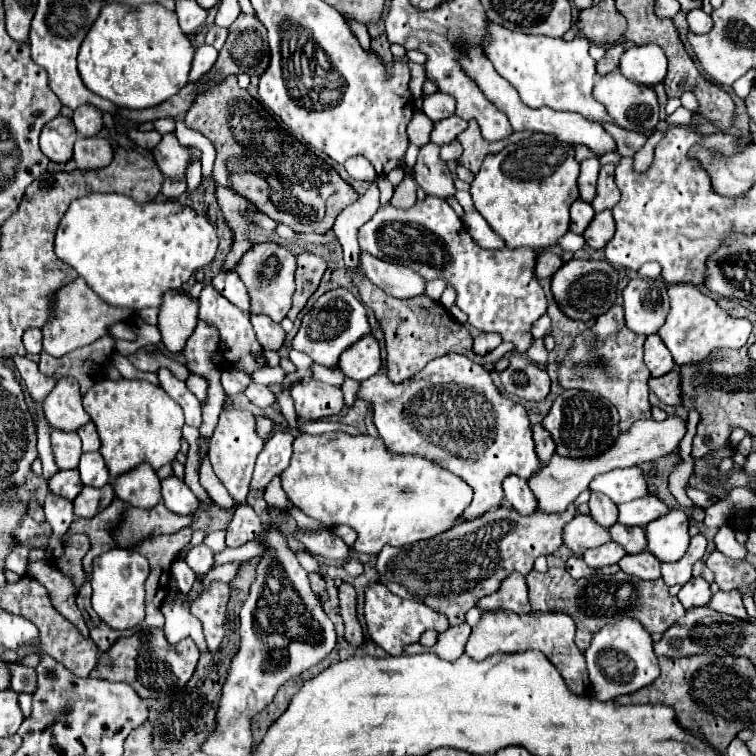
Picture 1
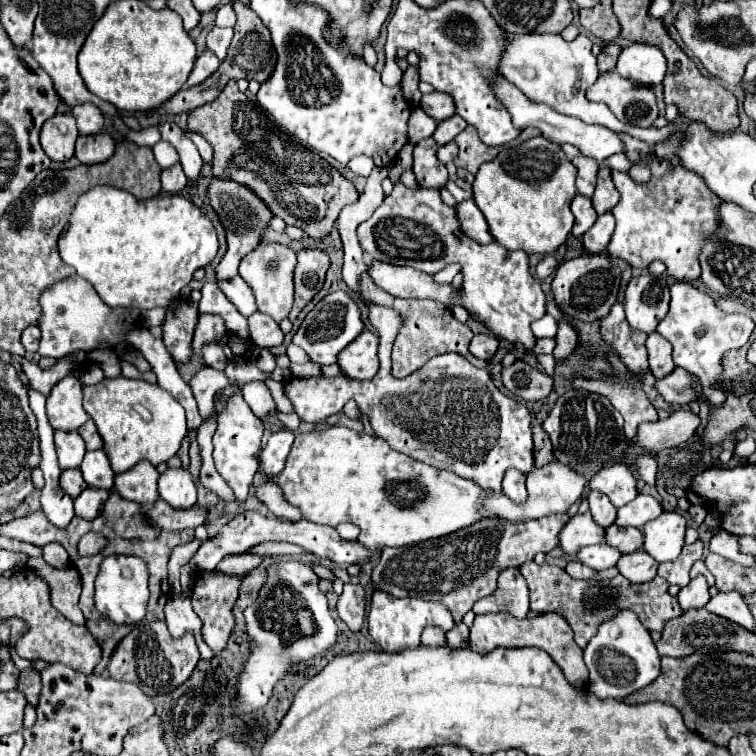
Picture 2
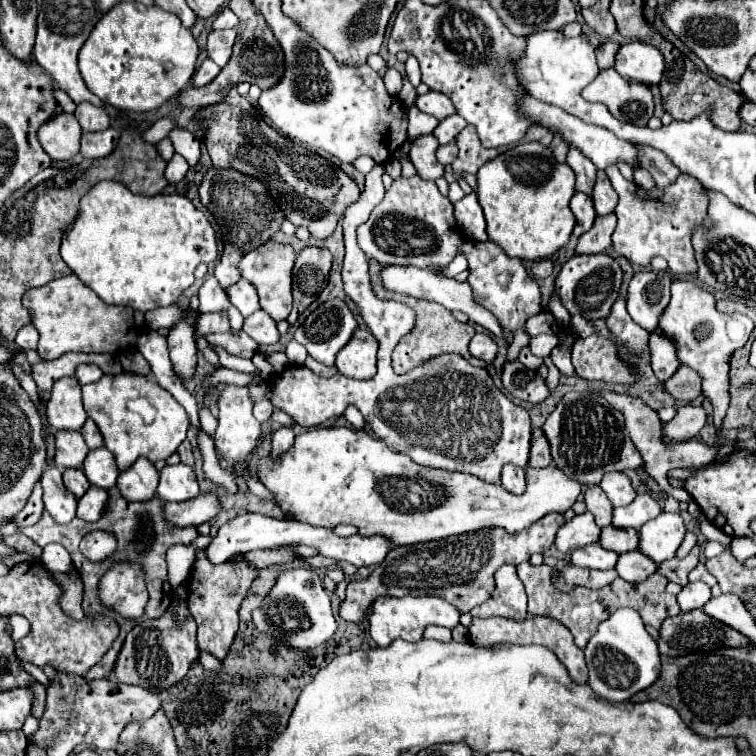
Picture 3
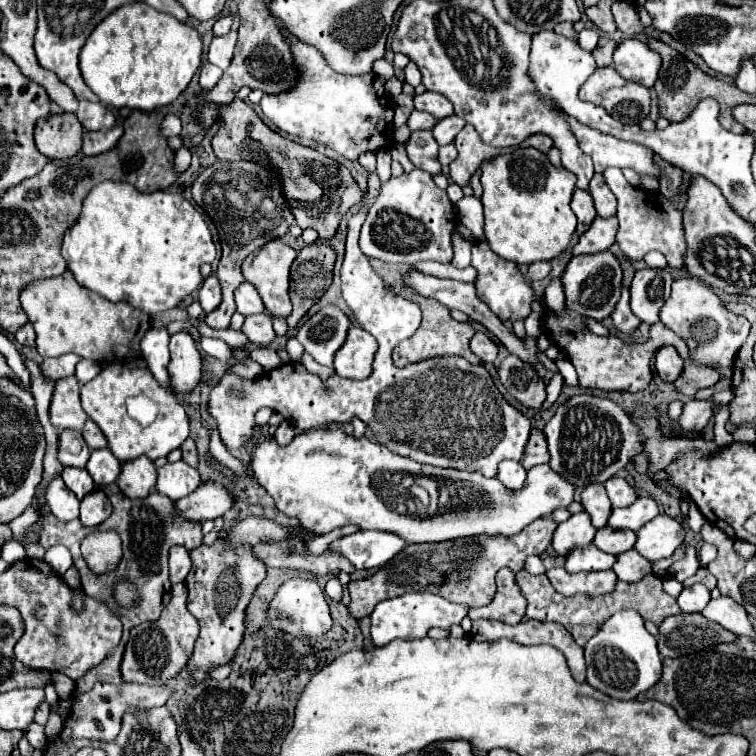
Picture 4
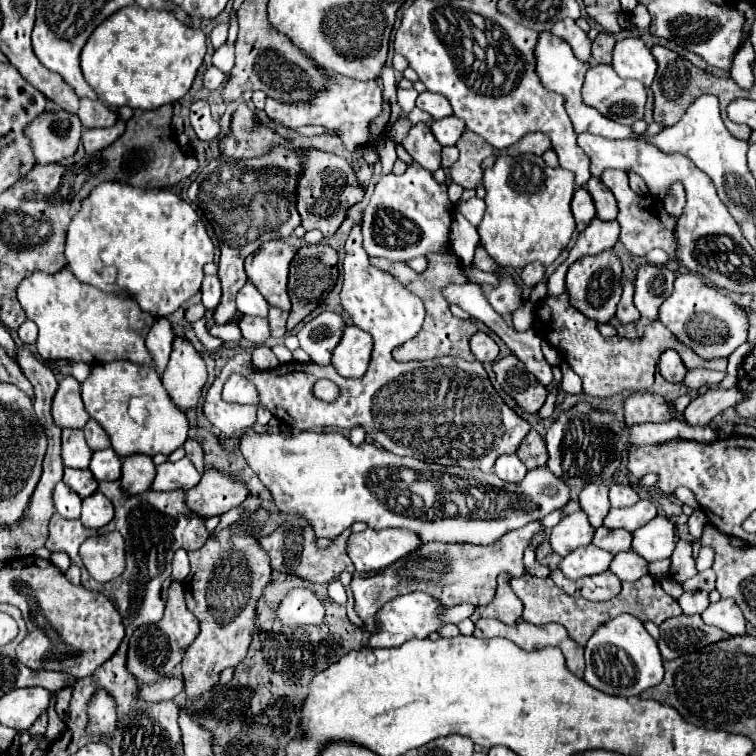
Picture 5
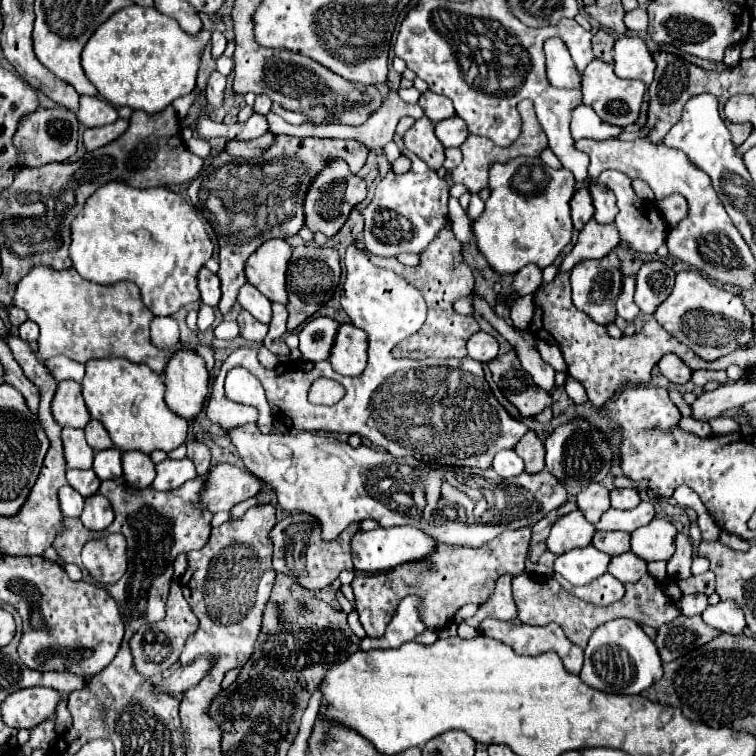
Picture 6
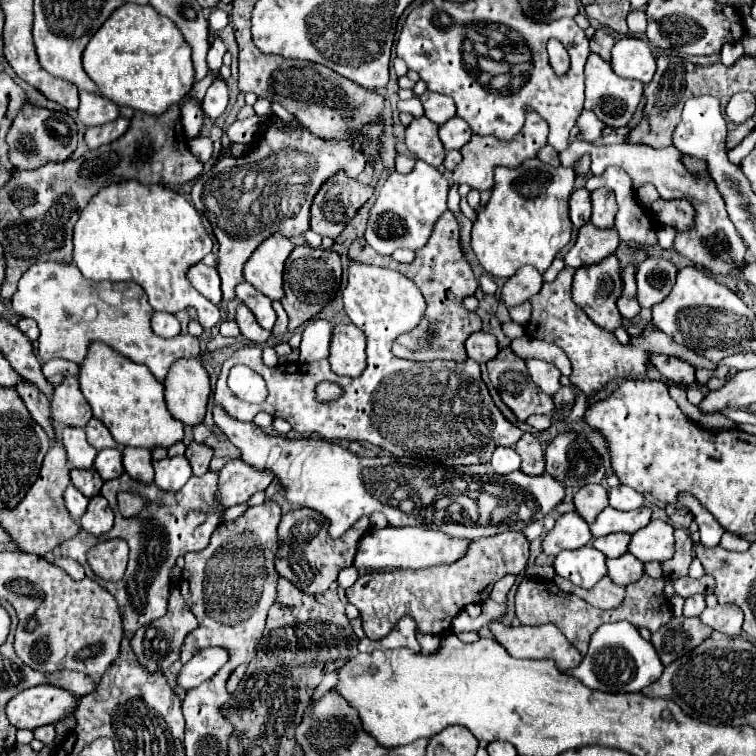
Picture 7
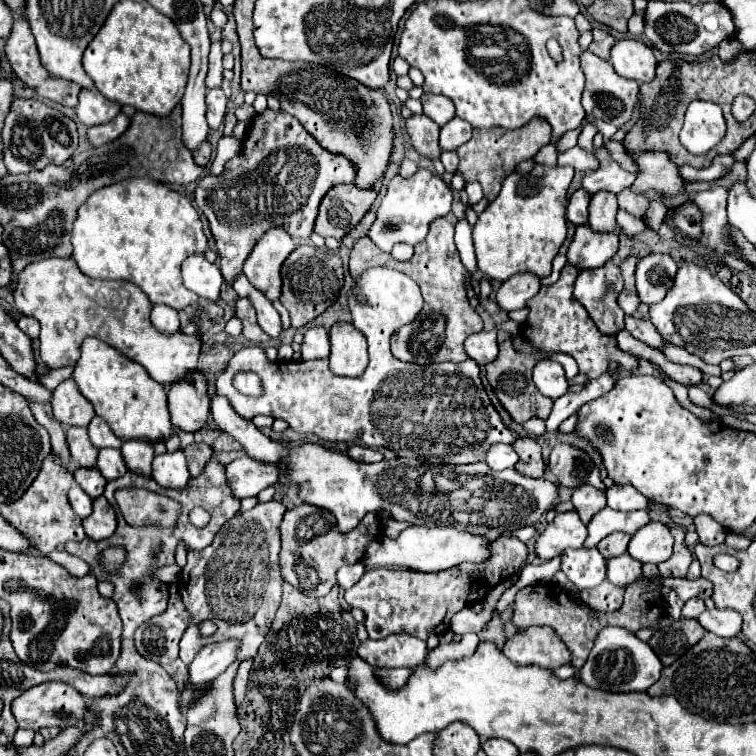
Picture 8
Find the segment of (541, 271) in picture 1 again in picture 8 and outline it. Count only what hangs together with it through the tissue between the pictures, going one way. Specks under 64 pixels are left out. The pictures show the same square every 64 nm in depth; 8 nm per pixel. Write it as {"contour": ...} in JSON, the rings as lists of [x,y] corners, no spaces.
{"contour":[[[520,272],[508,278],[496,292],[496,302],[502,310],[512,312],[524,308],[526,302],[540,290],[540,278],[532,272]]]}

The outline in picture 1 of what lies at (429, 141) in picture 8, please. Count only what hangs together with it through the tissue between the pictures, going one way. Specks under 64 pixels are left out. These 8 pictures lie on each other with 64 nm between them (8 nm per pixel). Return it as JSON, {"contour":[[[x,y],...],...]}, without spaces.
{"contour":[[[432,142],[420,148],[420,154],[414,166],[414,178],[416,178],[416,184],[428,196],[448,200],[448,198],[454,198],[456,194],[452,174],[446,162],[440,158],[440,148]]]}

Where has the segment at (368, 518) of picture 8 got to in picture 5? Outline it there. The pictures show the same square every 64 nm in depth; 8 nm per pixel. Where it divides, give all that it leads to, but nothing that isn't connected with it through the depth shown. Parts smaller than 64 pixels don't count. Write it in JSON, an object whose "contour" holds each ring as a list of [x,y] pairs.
{"contour":[[[294,516],[294,518],[286,520],[284,524],[280,524],[270,536],[260,538],[260,546],[268,552],[272,570],[296,574],[312,584],[316,584],[316,578],[320,582],[330,582],[342,570],[354,574],[354,564],[346,554],[346,536],[338,536],[326,550],[318,550],[318,552],[316,552],[314,540],[316,540],[316,536],[312,534],[312,528],[308,528],[308,522],[304,522],[300,516]]]}

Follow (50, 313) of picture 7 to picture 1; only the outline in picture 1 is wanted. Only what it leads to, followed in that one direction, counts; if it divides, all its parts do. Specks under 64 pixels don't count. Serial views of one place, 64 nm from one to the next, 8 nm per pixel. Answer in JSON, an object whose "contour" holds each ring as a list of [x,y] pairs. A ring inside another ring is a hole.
{"contour":[[[82,278],[74,280],[70,286],[64,286],[56,292],[56,316],[48,320],[44,326],[44,352],[50,356],[64,356],[76,348],[82,348],[86,344],[92,344],[100,336],[108,334],[108,326],[116,322],[124,322],[128,316],[126,308],[114,308],[112,304],[104,302],[96,292],[92,292]],[[116,310],[118,310],[118,320],[116,320]]]}

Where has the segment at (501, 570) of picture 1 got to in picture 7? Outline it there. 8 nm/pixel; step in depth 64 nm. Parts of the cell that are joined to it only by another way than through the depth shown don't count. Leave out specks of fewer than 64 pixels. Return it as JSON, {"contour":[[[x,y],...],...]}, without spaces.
{"contour":[[[504,532],[492,538],[482,538],[472,542],[468,552],[450,564],[438,564],[432,568],[420,570],[386,570],[376,574],[360,574],[354,586],[346,590],[348,600],[360,610],[362,628],[368,638],[380,640],[384,638],[398,618],[404,614],[412,614],[418,624],[418,632],[424,634],[444,634],[452,618],[466,606],[466,604],[480,604],[484,602],[492,586],[506,574],[522,574],[528,560],[528,540],[522,532]]]}

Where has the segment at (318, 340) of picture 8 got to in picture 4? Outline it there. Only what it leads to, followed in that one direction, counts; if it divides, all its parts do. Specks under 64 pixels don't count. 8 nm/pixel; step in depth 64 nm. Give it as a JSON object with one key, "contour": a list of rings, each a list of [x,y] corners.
{"contour":[[[328,304],[298,328],[296,340],[318,364],[332,366],[334,352],[338,352],[344,344],[350,326],[352,322],[346,312]]]}

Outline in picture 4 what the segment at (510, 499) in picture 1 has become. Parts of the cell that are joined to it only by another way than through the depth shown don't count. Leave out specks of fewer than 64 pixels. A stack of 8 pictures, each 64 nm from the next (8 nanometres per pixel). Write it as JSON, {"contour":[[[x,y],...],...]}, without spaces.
{"contour":[[[512,460],[500,462],[498,480],[510,490],[520,490],[524,486],[524,480],[526,480],[526,470],[520,462],[512,462]]]}

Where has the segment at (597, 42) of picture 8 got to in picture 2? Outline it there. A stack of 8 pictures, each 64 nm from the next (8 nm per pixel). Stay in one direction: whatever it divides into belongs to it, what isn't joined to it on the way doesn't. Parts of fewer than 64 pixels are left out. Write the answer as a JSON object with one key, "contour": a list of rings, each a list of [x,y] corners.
{"contour":[[[614,42],[614,44],[606,44],[606,46],[602,48],[600,56],[598,56],[598,68],[600,68],[600,72],[614,70],[620,52],[622,52],[622,46],[620,46],[620,44],[616,44],[616,42]]]}

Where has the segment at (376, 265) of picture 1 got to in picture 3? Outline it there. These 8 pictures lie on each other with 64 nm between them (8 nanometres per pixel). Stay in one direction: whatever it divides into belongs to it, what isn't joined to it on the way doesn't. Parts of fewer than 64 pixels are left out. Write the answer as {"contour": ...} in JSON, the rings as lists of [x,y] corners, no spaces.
{"contour":[[[382,266],[380,270],[380,278],[386,290],[404,294],[404,296],[414,296],[414,298],[424,298],[424,300],[432,300],[442,304],[448,310],[462,310],[464,314],[468,314],[468,318],[484,328],[488,328],[492,334],[496,336],[504,336],[496,318],[492,318],[492,314],[488,314],[486,310],[480,310],[480,306],[476,306],[476,302],[472,302],[472,290],[468,290],[466,282],[456,282],[454,278],[444,278],[436,272],[430,270],[420,270],[414,266]]]}

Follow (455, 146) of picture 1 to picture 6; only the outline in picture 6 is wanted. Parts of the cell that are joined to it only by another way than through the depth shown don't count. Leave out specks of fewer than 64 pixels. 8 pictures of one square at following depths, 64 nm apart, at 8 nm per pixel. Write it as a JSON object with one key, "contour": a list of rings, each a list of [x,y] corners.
{"contour":[[[446,148],[446,160],[444,160],[444,168],[446,170],[456,168],[456,164],[460,164],[460,160],[462,160],[460,148]]]}

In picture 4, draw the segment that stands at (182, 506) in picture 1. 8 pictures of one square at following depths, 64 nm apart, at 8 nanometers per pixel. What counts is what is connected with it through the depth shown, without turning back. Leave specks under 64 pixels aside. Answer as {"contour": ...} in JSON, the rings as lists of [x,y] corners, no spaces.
{"contour":[[[174,462],[158,468],[158,482],[156,492],[168,496],[172,502],[192,494],[200,486],[200,474],[196,468],[188,466],[186,462]]]}

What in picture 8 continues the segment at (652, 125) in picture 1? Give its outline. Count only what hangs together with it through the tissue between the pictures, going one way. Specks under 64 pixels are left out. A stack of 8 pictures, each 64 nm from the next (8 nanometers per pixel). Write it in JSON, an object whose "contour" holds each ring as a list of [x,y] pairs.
{"contour":[[[584,52],[582,70],[586,74],[586,88],[584,88],[584,98],[582,98],[582,106],[584,106],[586,114],[594,116],[594,118],[600,118],[604,122],[610,122],[618,128],[624,126],[630,120],[634,106],[638,104],[640,84],[636,80],[626,80],[626,78],[618,76],[610,62],[598,58],[592,52]]]}

